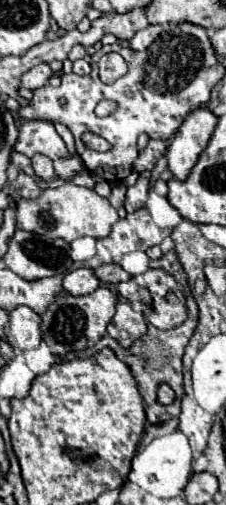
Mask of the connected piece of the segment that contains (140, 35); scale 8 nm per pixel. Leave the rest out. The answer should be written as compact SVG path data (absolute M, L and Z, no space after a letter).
M148 25L148 27L140 29L140 31L136 31L134 37L130 39L130 49L144 51L160 33L162 33L162 27L160 25Z

